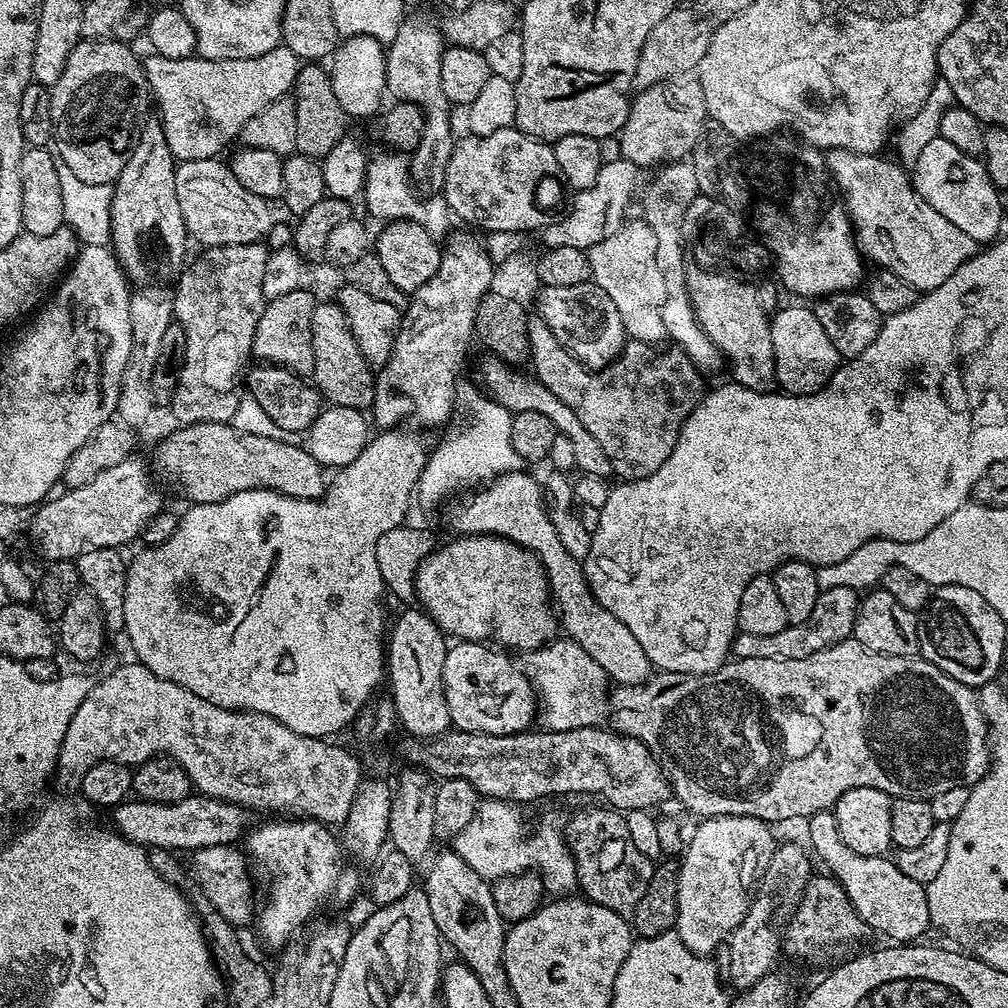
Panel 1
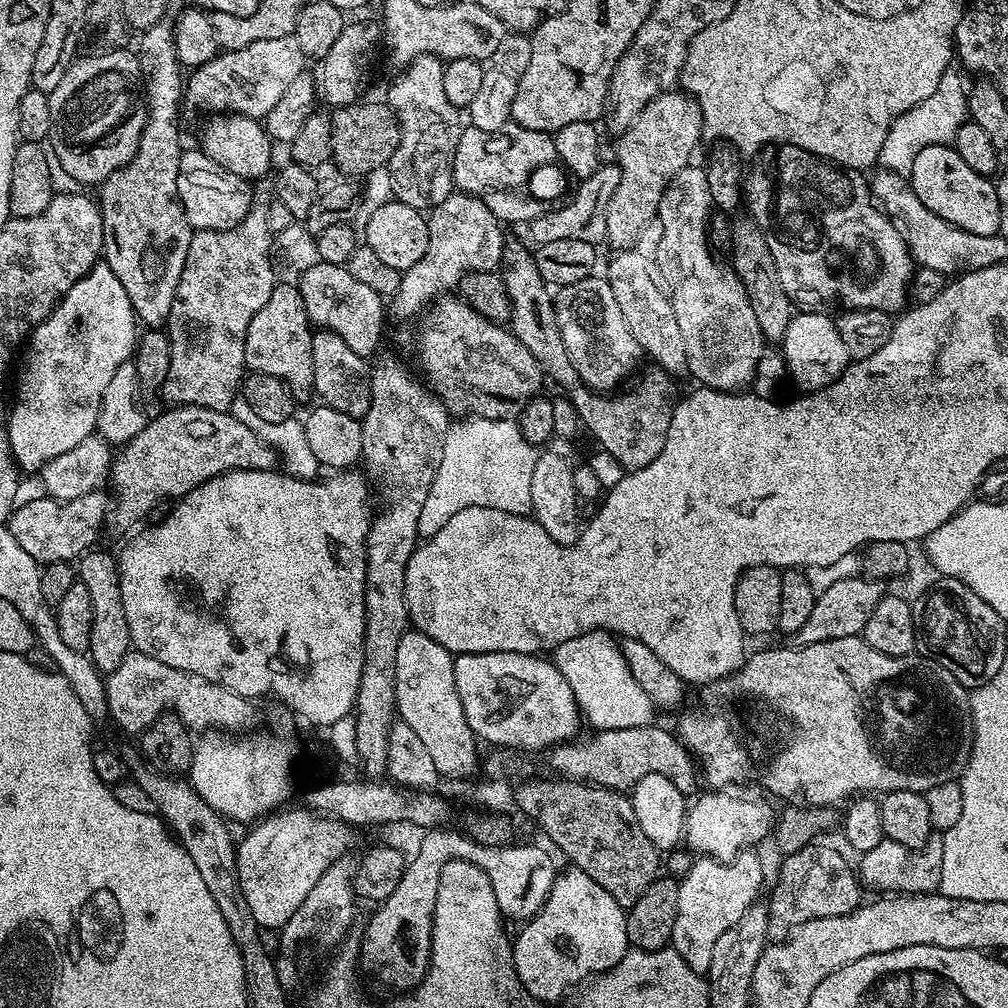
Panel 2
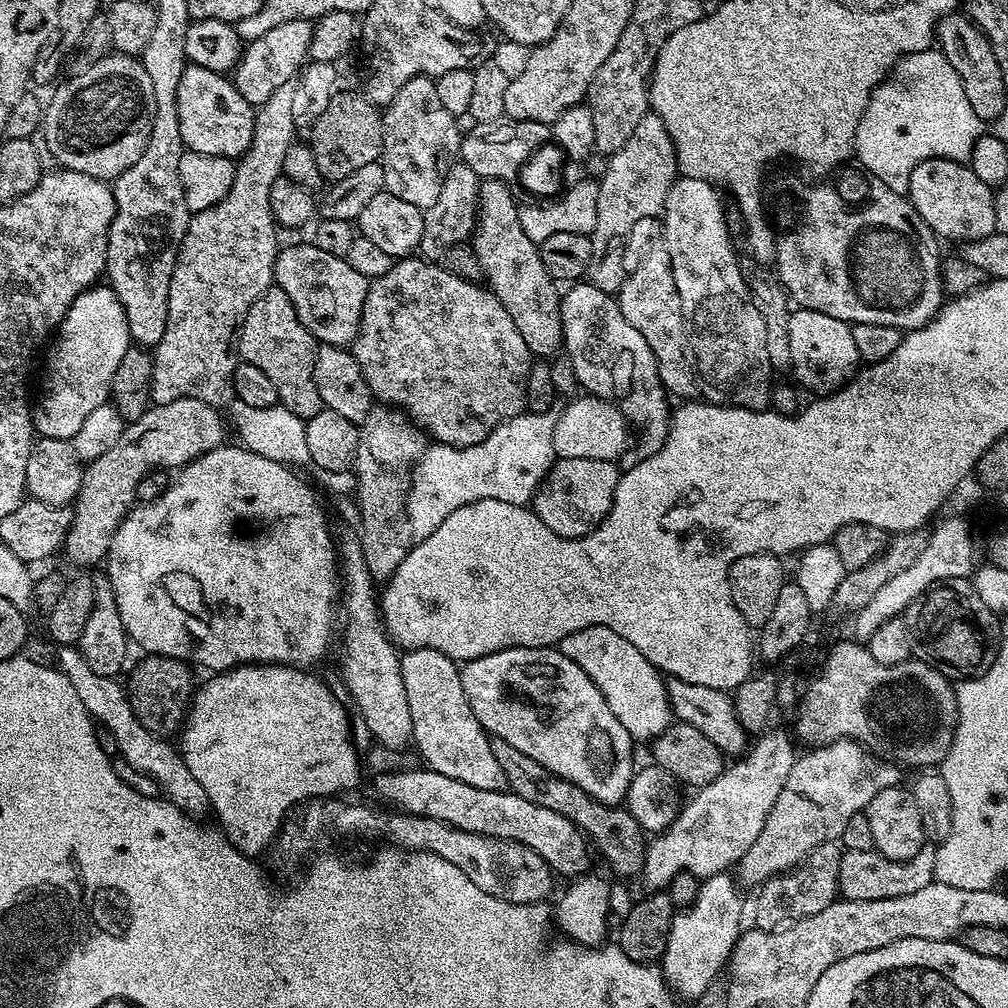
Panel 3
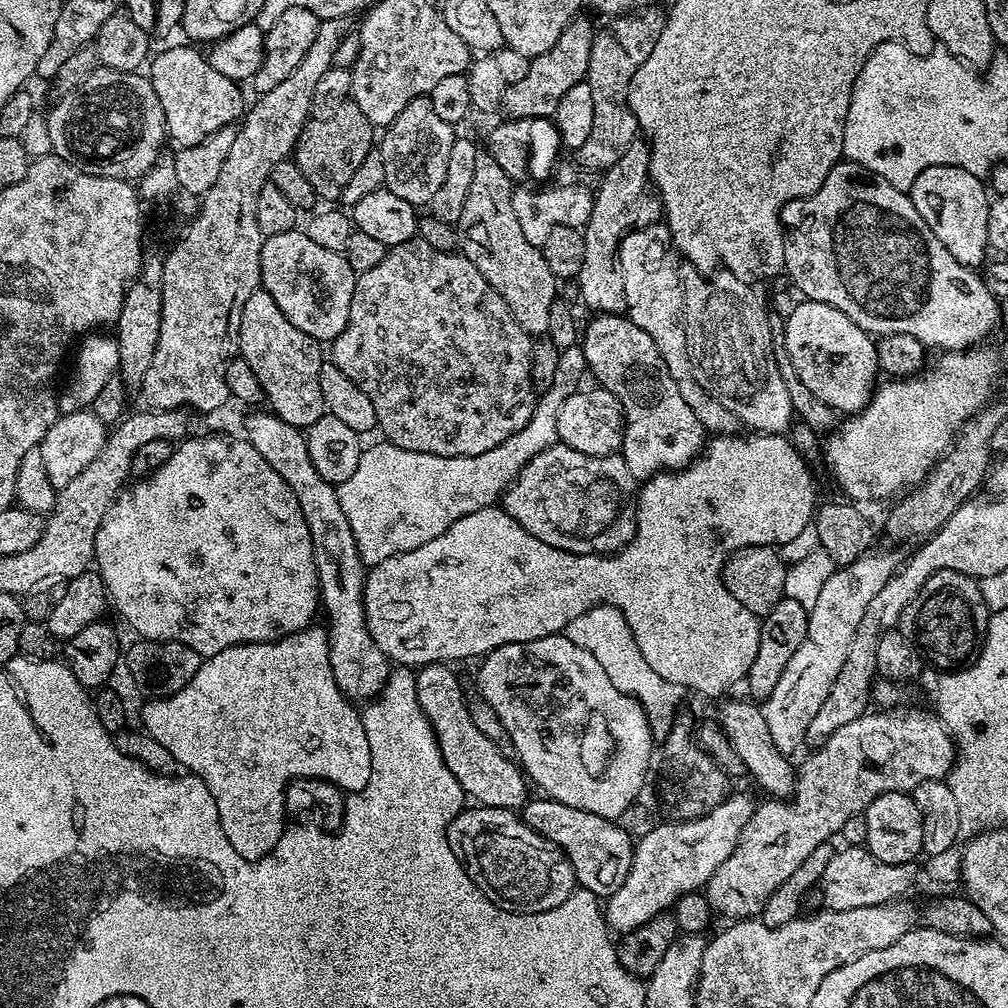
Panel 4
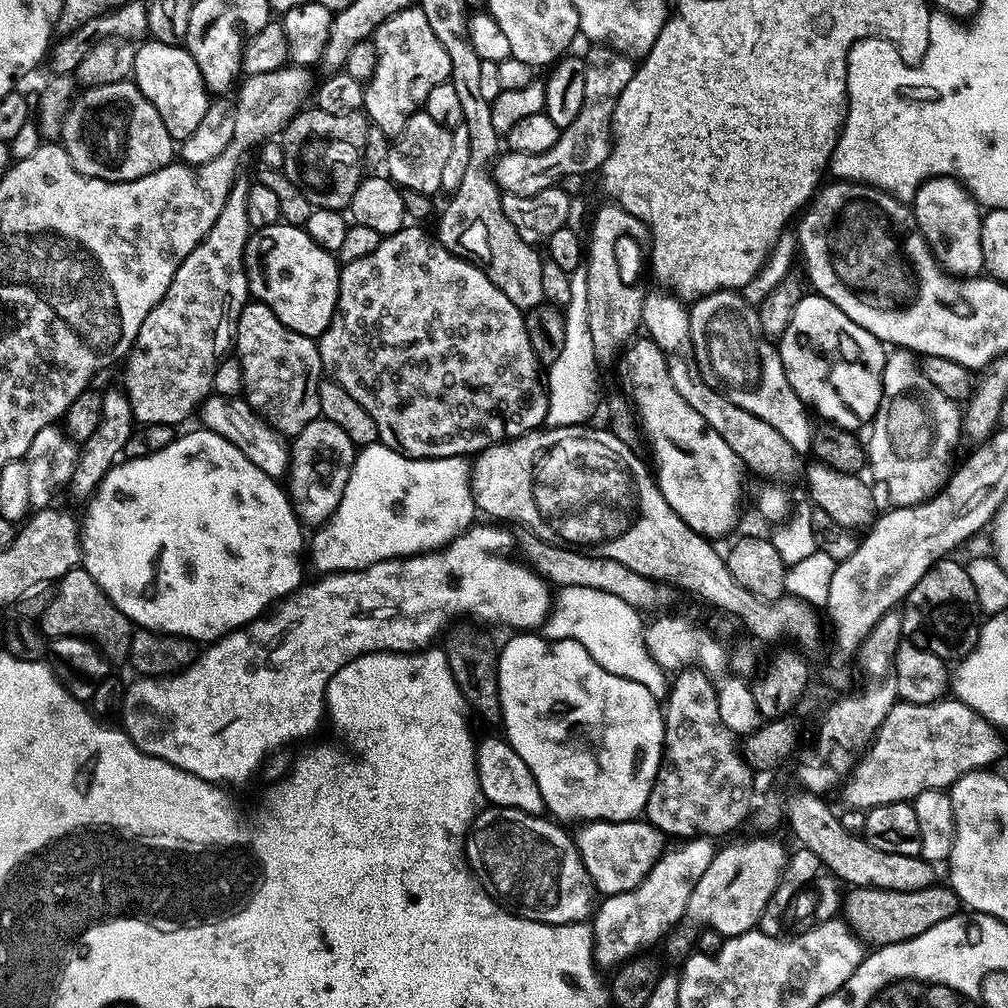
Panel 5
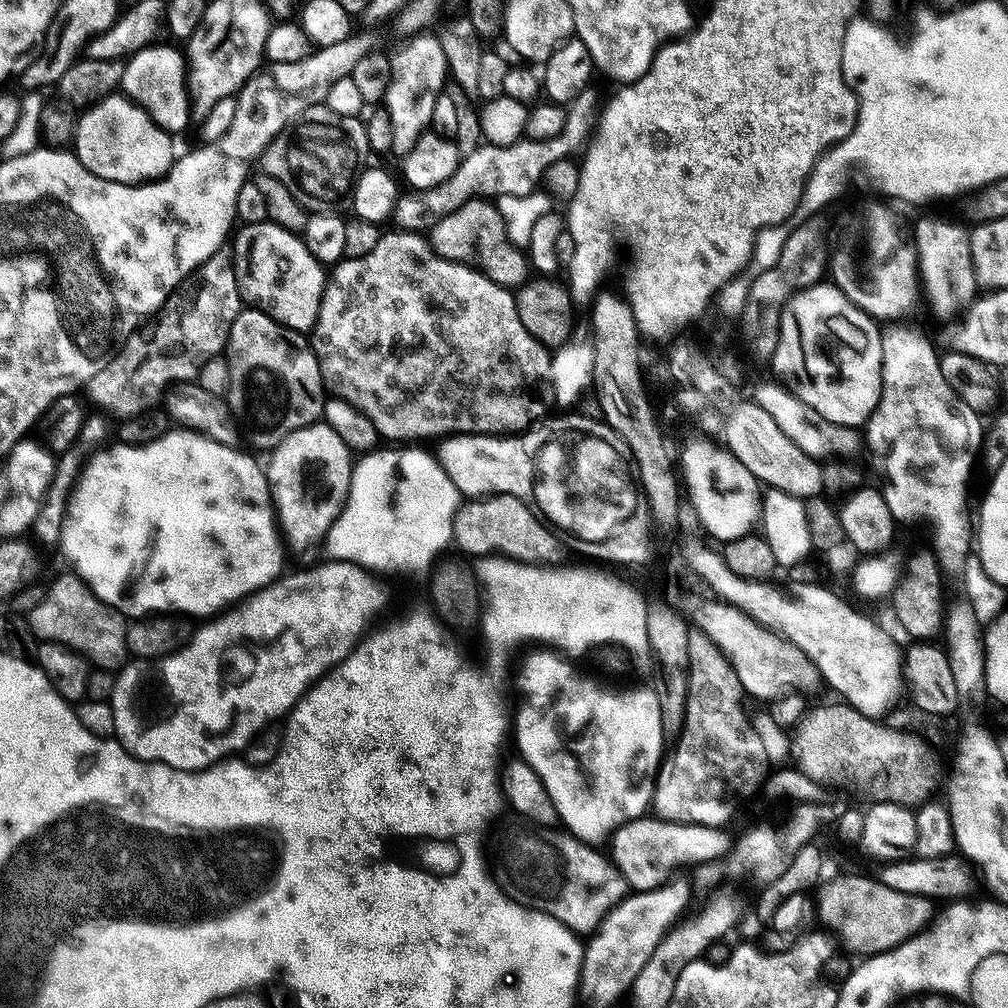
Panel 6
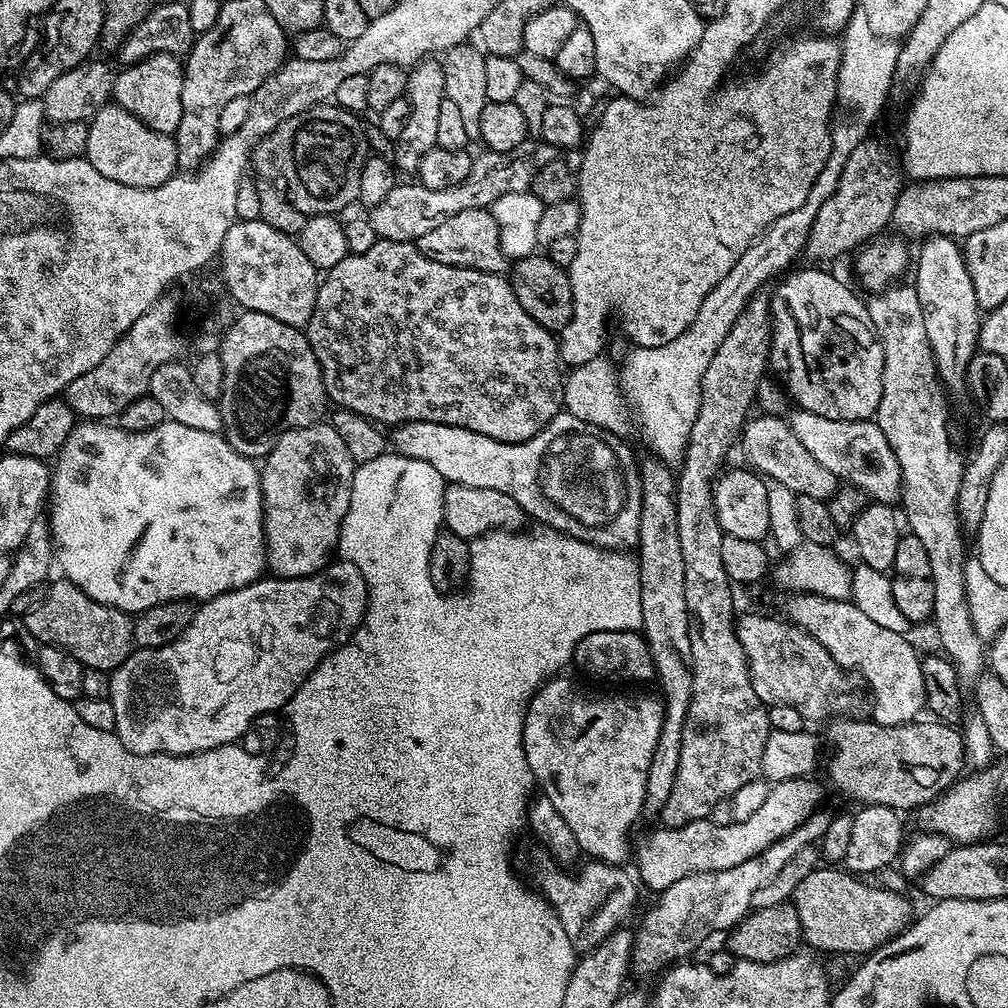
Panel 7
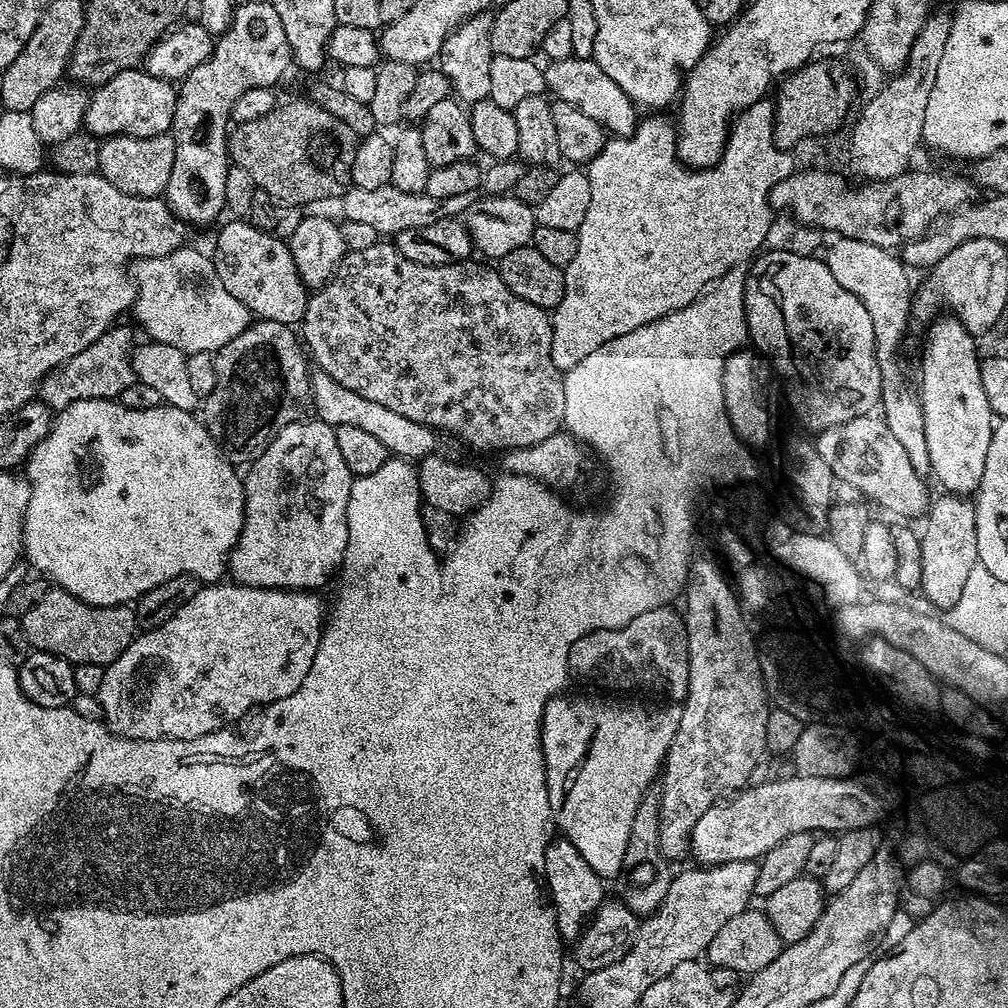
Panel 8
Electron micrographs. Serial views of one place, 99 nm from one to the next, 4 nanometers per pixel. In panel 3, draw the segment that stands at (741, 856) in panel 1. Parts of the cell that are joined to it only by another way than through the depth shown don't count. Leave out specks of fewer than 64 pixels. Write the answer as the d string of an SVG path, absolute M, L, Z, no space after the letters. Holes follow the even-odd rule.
M721 874L709 876L703 881L698 890L698 898L689 908L677 911L670 926L670 938L666 942L662 971L664 980L669 988L676 993L677 997L684 1002L695 1002L706 990L717 983L716 972L723 973L729 963L732 951L737 940L740 939L742 925L740 919L744 916L744 900L740 897L741 885L731 875Z

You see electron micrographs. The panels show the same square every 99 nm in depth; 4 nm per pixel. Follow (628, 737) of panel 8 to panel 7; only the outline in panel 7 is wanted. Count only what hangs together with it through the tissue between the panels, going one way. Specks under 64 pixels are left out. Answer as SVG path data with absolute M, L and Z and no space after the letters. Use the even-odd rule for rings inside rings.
M560 679L545 680L528 702L528 712L524 715L524 749L528 765L539 791L554 802L558 814L566 818L566 826L574 830L581 853L602 864L623 865L624 859L630 856L628 831L636 819L641 819L644 810L646 774L664 721L661 701L627 700L624 696L617 700L595 700L575 692L570 681Z

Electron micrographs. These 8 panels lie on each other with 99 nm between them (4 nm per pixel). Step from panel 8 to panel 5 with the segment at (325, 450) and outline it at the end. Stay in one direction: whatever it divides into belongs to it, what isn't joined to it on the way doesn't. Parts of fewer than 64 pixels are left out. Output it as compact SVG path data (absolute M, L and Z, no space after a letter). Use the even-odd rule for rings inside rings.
M326 419L315 420L294 437L290 444L290 465L287 477L292 480L290 499L296 515L305 525L320 526L327 521L338 506L356 461L358 448L346 434Z

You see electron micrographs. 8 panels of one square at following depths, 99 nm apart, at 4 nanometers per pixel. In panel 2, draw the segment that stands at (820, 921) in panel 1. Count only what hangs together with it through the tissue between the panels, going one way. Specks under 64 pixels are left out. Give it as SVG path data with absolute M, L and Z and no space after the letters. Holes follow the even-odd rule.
M809 842L796 852L789 852L780 864L780 874L776 885L772 888L772 897L766 900L768 905L768 934L773 941L780 942L791 937L793 931L802 927L814 918L838 918L842 914L850 914L862 903L862 885L857 869L848 865L848 860L836 848L828 844Z

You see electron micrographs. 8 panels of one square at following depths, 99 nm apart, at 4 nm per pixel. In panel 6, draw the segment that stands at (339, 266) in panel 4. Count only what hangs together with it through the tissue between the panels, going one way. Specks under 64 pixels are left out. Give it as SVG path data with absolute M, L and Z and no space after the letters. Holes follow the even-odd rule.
M245 224L239 229L236 242L230 246L232 264L236 267L236 277L240 287L240 298L245 305L257 308L274 318L282 326L295 332L311 333L316 325L318 312L324 298L326 285L326 268L314 254L304 245L303 239L297 233L273 224Z

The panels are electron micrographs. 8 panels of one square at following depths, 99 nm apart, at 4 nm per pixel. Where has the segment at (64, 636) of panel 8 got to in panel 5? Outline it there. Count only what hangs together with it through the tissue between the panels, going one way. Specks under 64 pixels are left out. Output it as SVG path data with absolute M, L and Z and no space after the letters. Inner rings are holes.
M83 566L74 567L61 580L55 581L54 587L50 606L38 619L38 627L45 637L83 636L85 640L91 640L109 661L127 661L134 625L114 602L110 602L102 586L90 578L88 571Z

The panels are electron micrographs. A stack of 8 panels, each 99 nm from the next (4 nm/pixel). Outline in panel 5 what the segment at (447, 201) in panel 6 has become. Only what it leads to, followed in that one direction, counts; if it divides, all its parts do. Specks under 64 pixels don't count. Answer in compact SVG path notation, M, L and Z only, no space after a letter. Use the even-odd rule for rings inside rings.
M592 46L582 59L586 66L586 94L578 118L561 131L558 142L542 154L522 154L505 151L494 165L494 179L501 193L510 196L533 196L547 188L555 188L568 174L587 177L590 172L603 169L614 143L616 103L626 90L634 71L633 57L609 46Z

